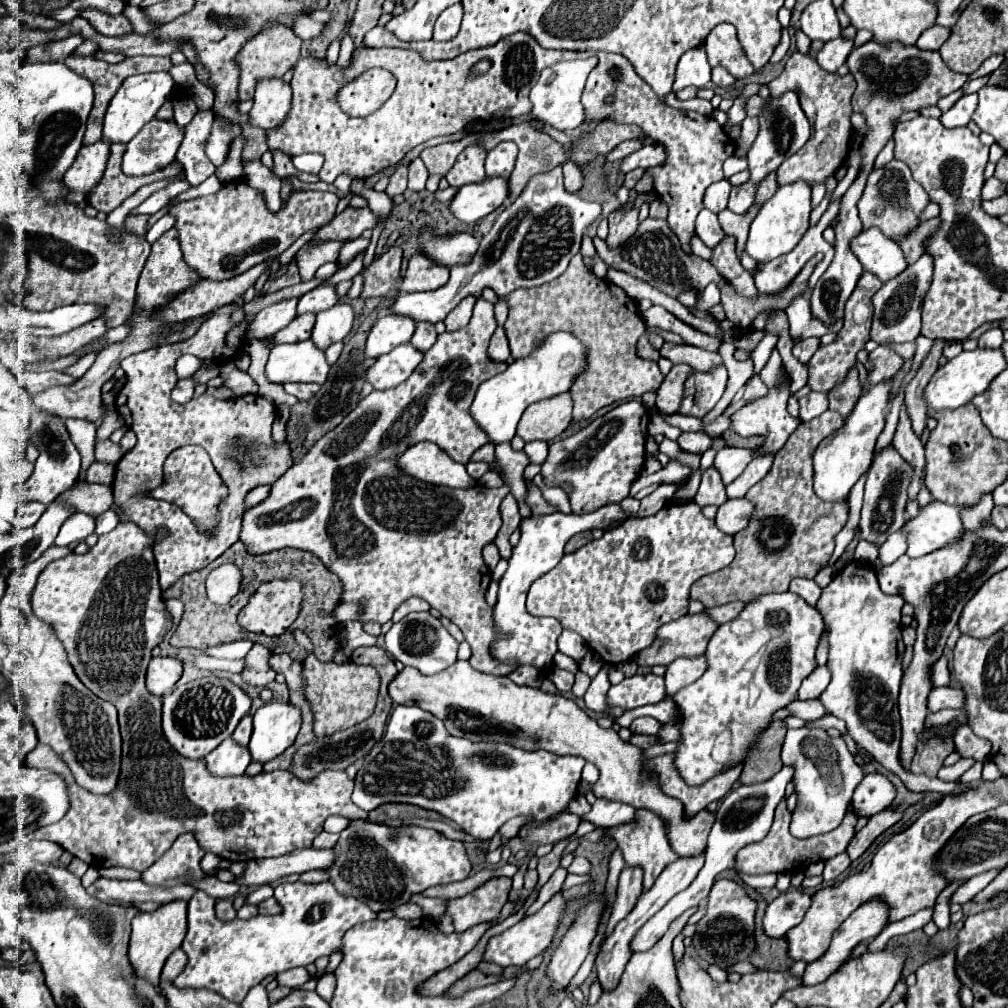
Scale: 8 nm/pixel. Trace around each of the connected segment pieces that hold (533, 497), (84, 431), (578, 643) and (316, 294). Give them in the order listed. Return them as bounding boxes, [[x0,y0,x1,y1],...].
[[526,481,554,515],[64,419,96,475],[558,631,586,663],[296,285,338,315]]

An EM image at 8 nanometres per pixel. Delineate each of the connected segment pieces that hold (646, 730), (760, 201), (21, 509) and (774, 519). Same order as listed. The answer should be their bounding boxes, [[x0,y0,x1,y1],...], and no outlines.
[[630,717,664,735],[754,171,778,205],[16,501,46,529],[690,411,848,607]]

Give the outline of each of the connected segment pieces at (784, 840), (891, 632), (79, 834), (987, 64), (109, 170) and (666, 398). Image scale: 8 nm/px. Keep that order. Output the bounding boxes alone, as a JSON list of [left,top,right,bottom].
[[736,797,858,875],[816,561,974,793],[26,521,368,871],[972,55,1006,79],[88,145,180,213],[656,365,692,413]]

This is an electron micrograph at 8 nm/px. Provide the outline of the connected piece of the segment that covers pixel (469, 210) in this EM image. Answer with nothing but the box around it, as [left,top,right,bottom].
[450,177,508,223]

